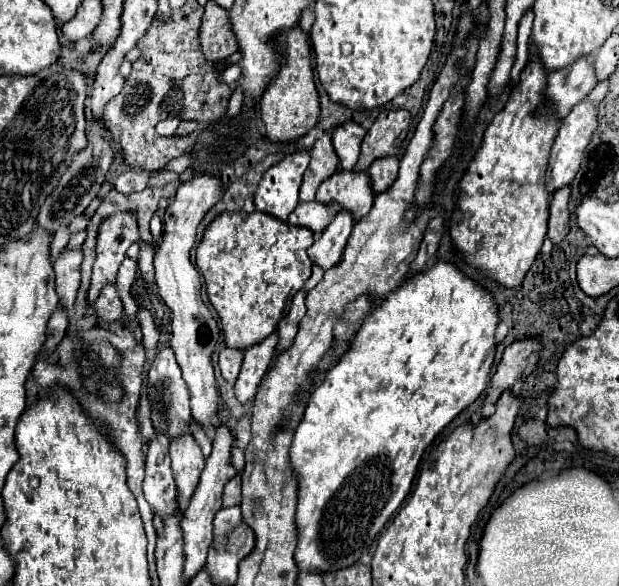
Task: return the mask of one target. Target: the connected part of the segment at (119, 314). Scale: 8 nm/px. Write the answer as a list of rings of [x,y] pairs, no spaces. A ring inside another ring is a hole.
[[[107,283],[101,289],[97,301],[93,301],[87,309],[89,309],[87,315],[95,319],[93,323],[95,329],[109,329],[107,325],[113,325],[113,323],[125,325],[125,309],[117,291],[117,283]]]

